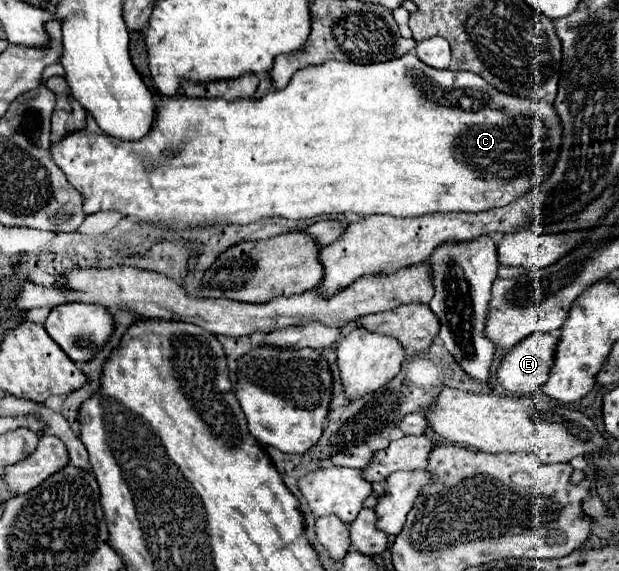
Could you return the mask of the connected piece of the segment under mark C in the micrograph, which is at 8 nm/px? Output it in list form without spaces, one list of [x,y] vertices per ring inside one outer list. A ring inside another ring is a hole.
[[[408,53],[400,59],[388,63],[372,63],[372,65],[354,65],[328,61],[324,65],[306,67],[294,73],[292,81],[282,91],[270,91],[260,101],[240,99],[240,101],[224,101],[224,99],[188,99],[188,97],[162,97],[162,105],[156,111],[156,121],[152,131],[140,141],[122,141],[108,137],[88,115],[88,127],[84,131],[76,131],[64,137],[60,143],[52,145],[54,163],[64,171],[66,179],[84,195],[84,213],[98,211],[120,211],[130,217],[138,217],[152,225],[166,225],[170,229],[188,229],[200,223],[240,223],[248,225],[260,221],[264,217],[286,217],[286,219],[312,219],[316,215],[330,213],[356,213],[356,215],[394,215],[394,217],[414,217],[436,211],[488,211],[494,207],[504,207],[516,197],[524,195],[528,189],[536,189],[548,173],[552,173],[552,165],[556,165],[556,157],[560,155],[560,117],[556,117],[554,105],[548,101],[536,101],[536,97],[512,97],[506,95],[492,85],[488,85],[480,75],[470,71],[438,71],[422,61],[414,53]],[[164,149],[176,149],[174,157],[164,157]]]

